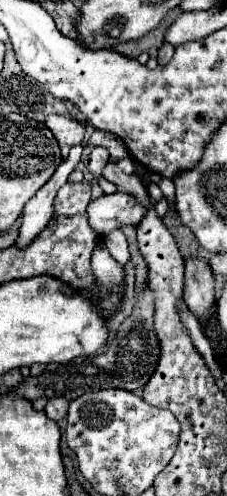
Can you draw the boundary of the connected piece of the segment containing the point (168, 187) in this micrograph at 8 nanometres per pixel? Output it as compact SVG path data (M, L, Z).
M151 173L151 181L157 181L157 185L161 187L161 191L165 193L167 201L169 201L169 211L175 211L175 185L171 179L161 177L157 173Z

